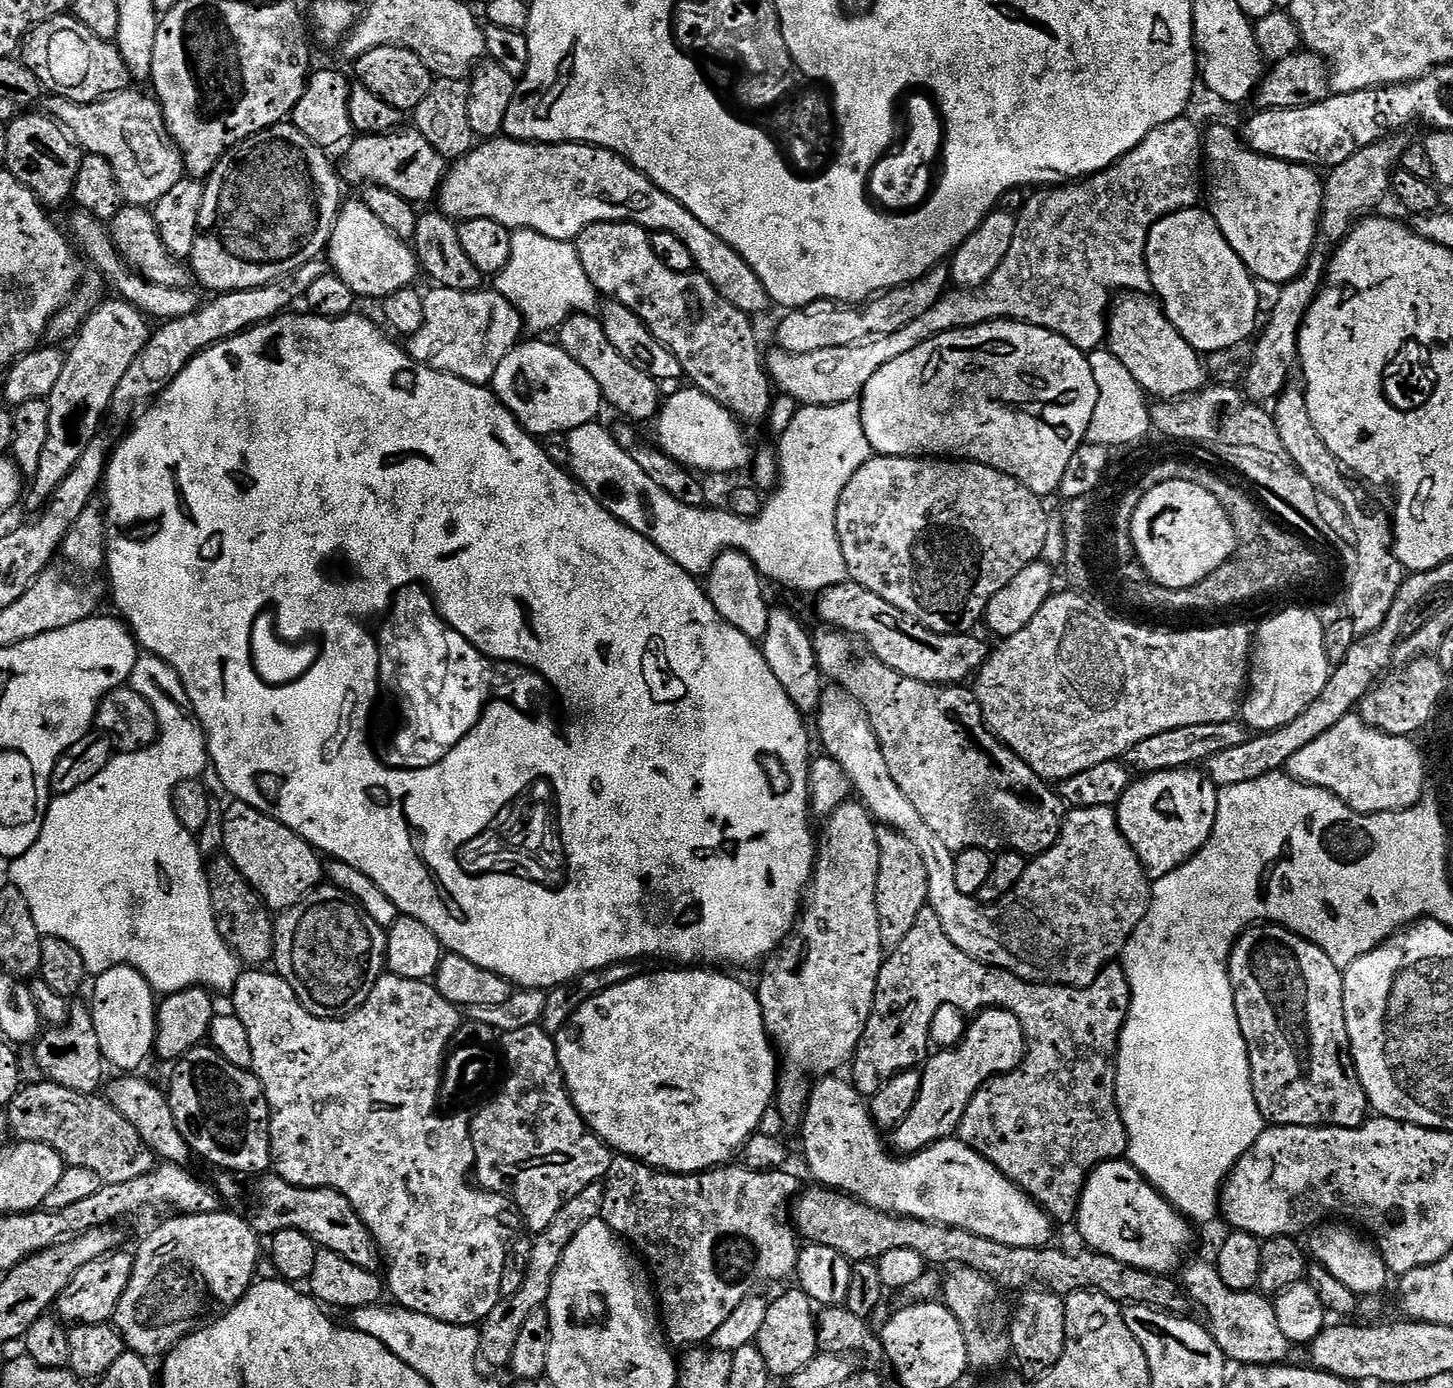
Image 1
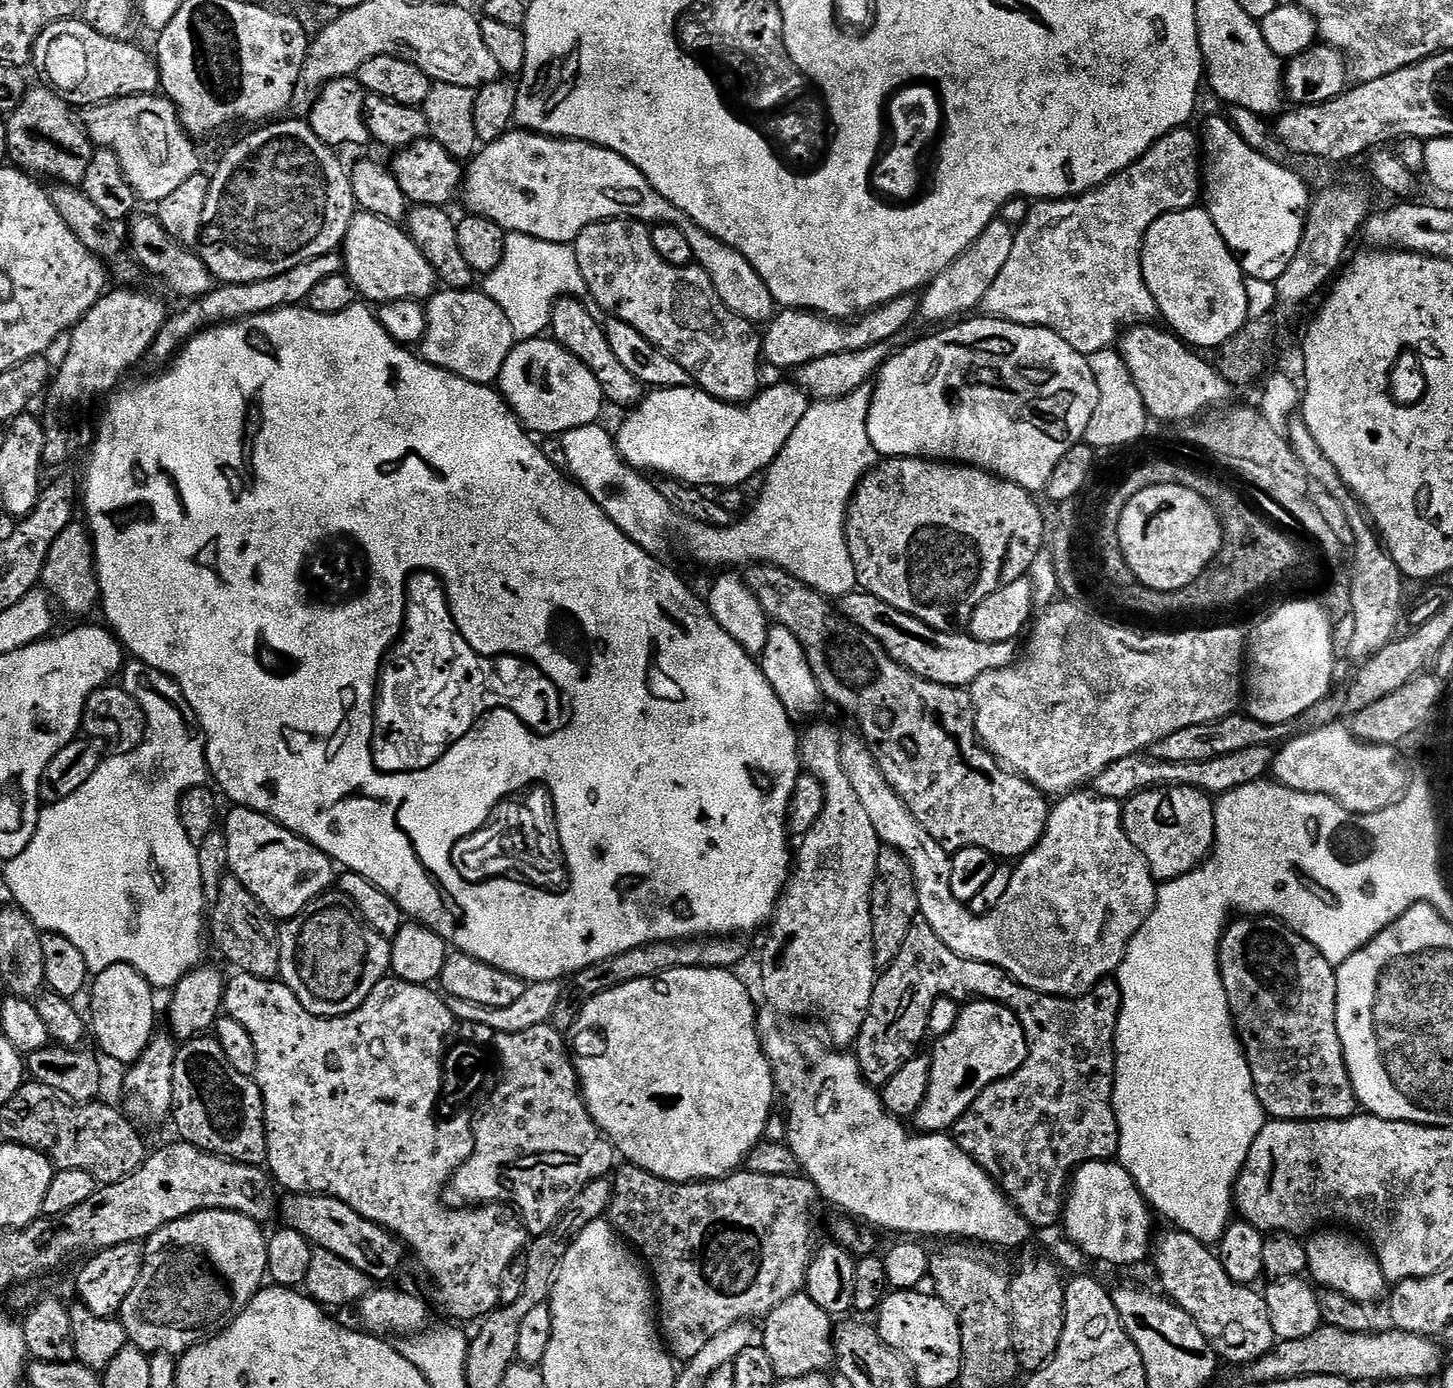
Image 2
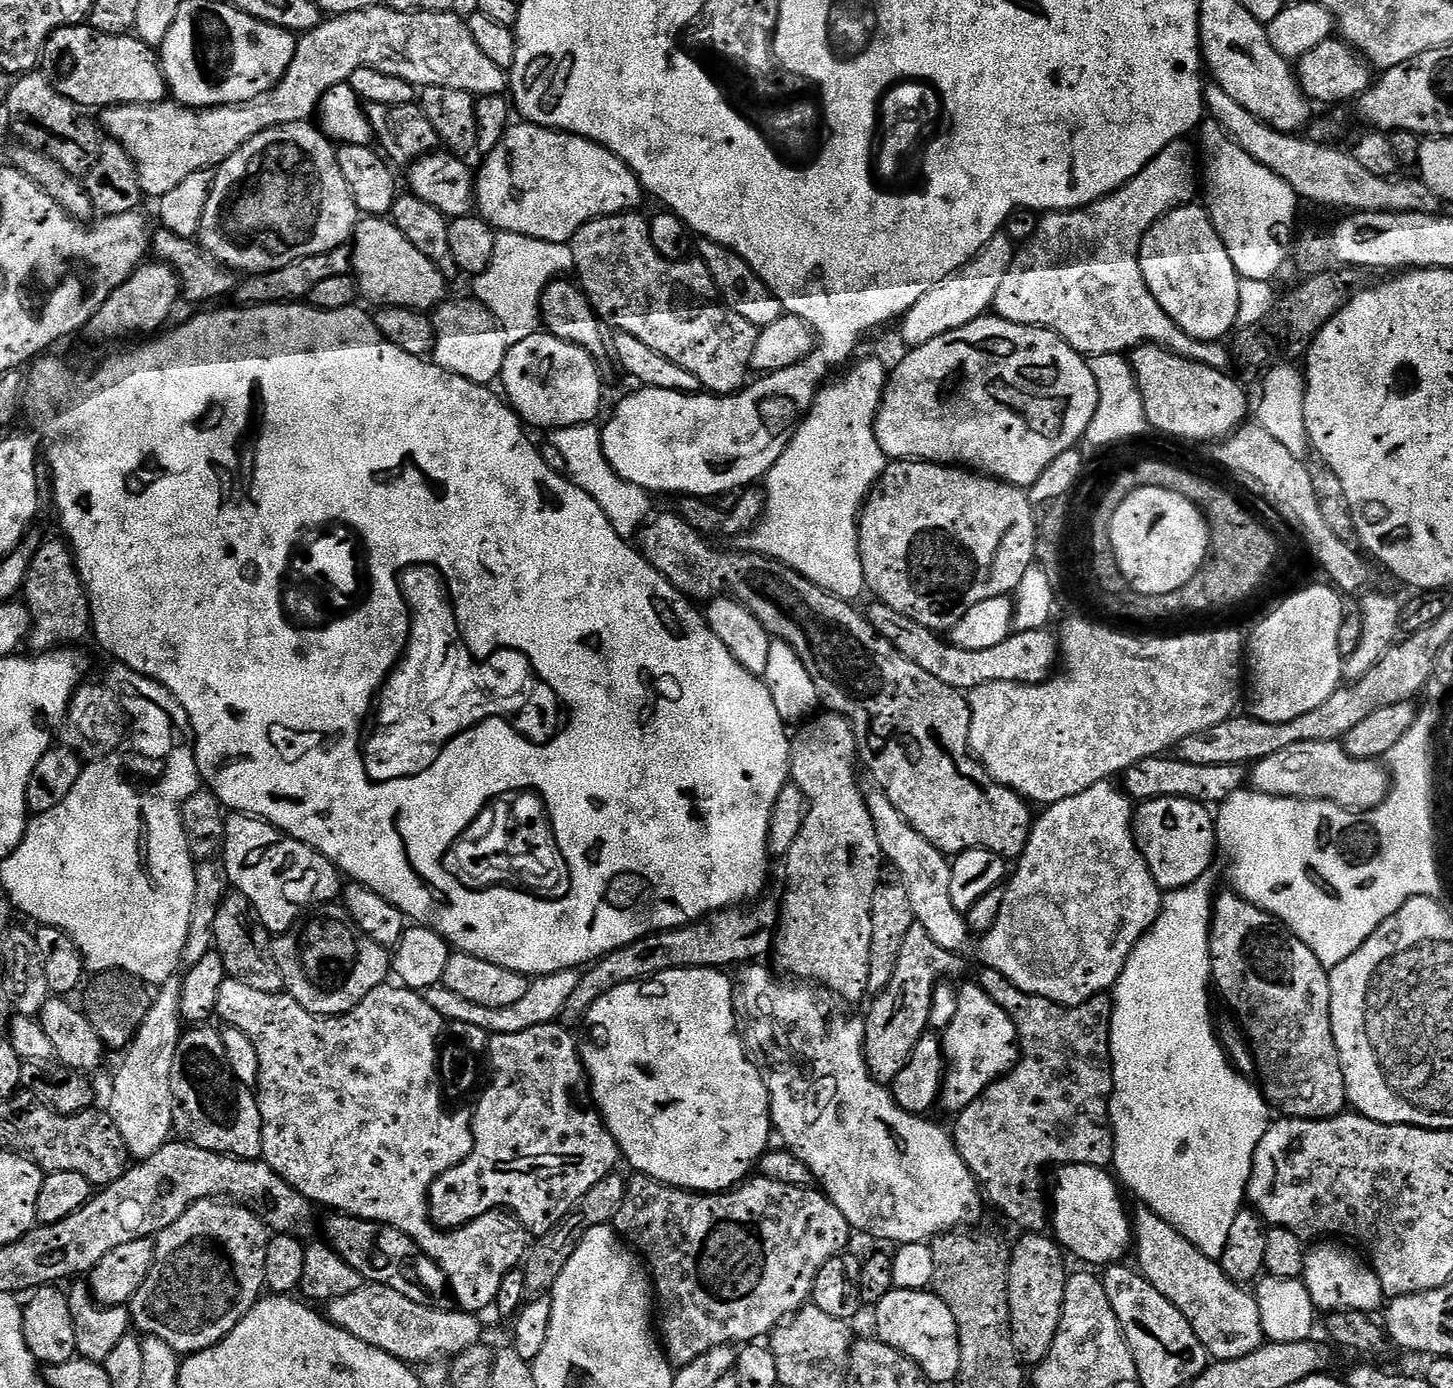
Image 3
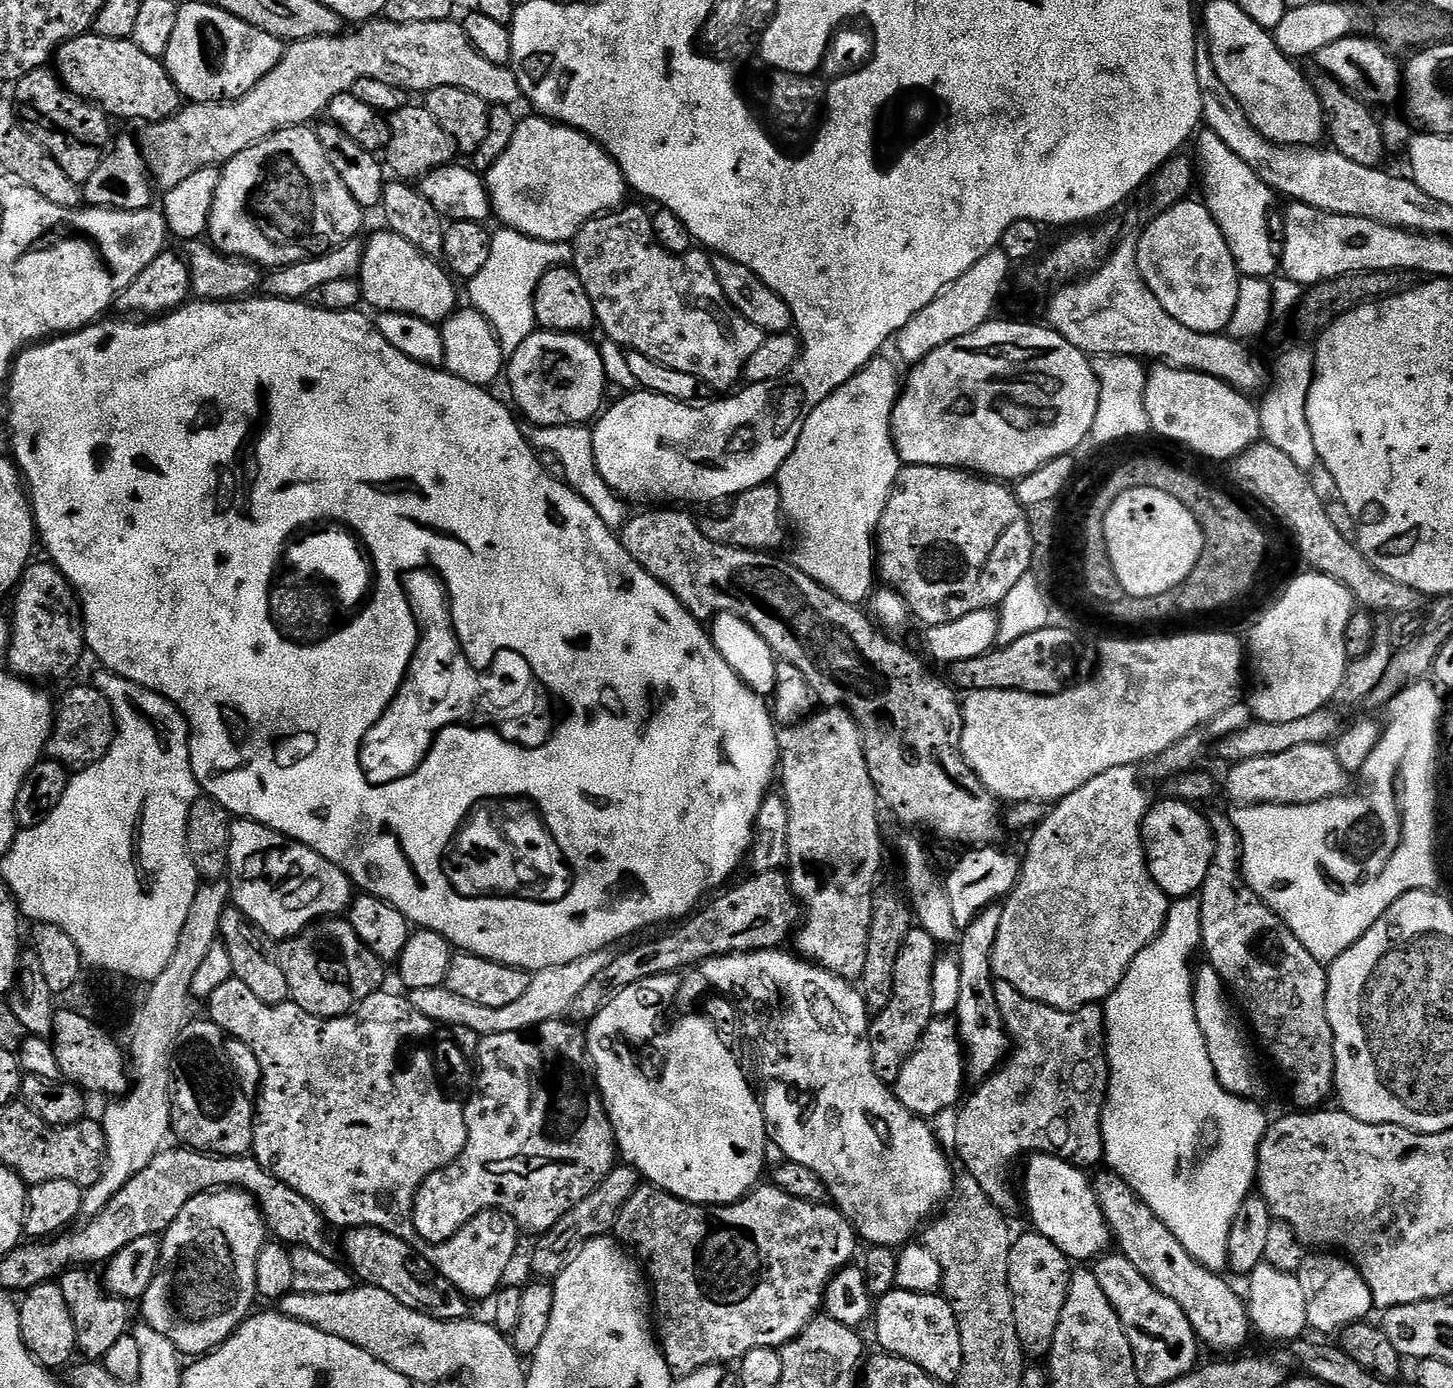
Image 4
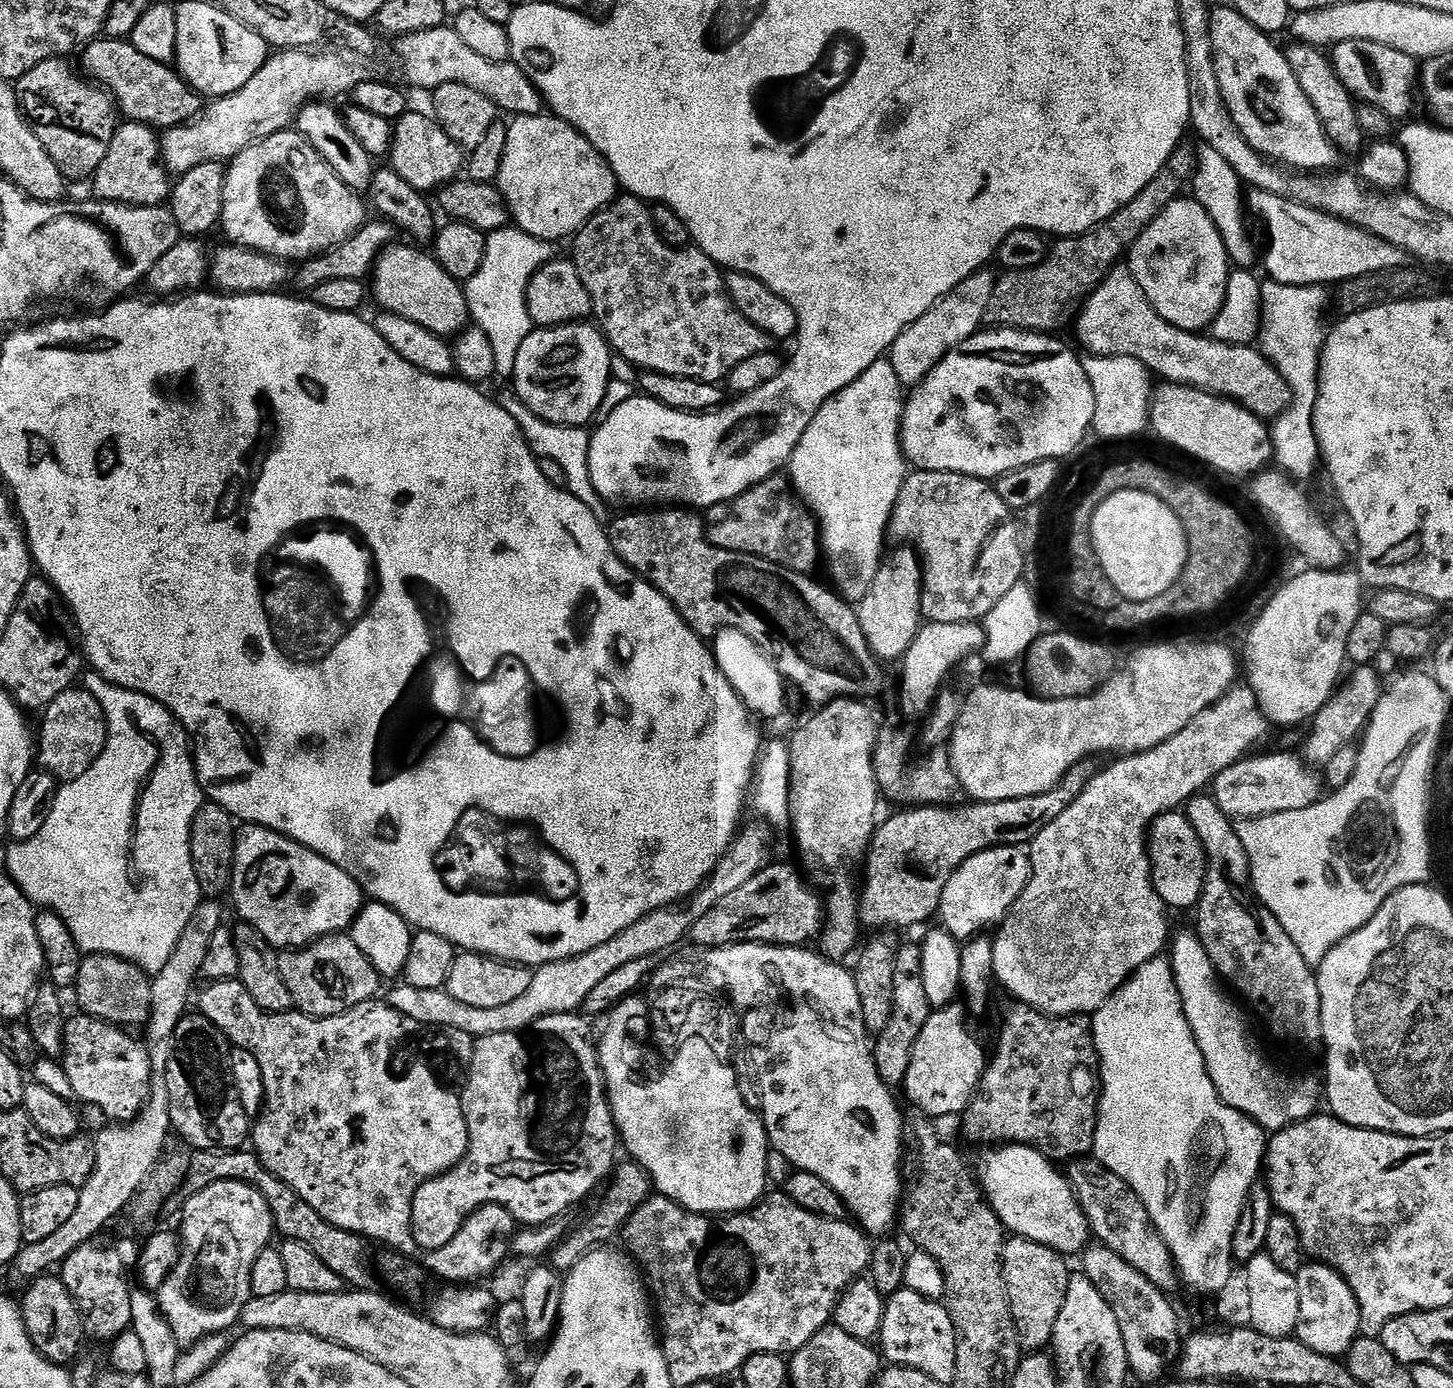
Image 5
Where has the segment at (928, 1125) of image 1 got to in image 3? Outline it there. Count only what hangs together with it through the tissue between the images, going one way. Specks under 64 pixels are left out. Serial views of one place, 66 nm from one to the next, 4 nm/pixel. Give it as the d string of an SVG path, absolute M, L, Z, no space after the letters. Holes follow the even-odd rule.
M983 983L959 985L958 1010L948 1028L943 1029L942 1043L946 1067L939 1107L958 1114L970 1106L990 1085L1007 1076L1020 1061L1020 1035L1006 1010L986 994Z

